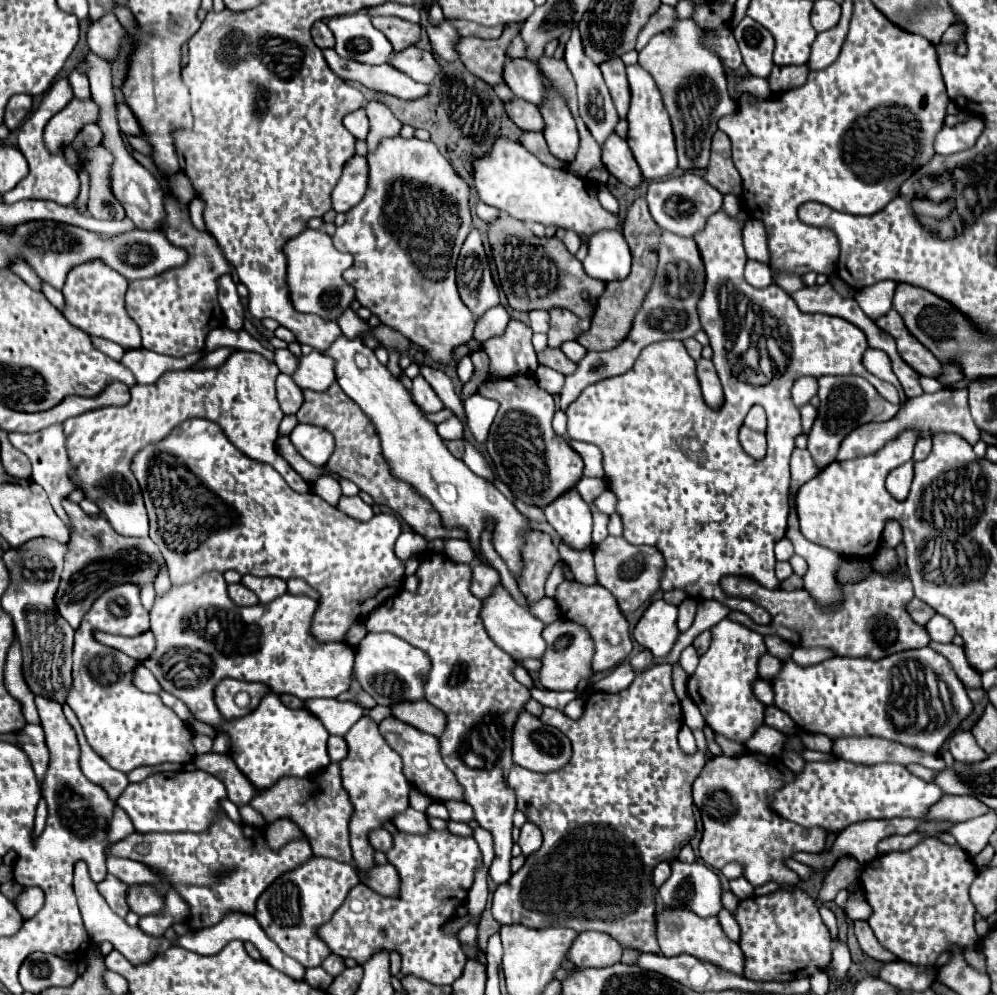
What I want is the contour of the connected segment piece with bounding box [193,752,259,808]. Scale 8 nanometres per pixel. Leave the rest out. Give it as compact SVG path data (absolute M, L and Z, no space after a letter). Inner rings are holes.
M215 752L199 754L193 758L193 764L195 764L195 768L217 776L225 784L225 788L229 792L229 800L233 804L237 804L239 808L249 804L259 794L259 790L237 768L237 764L231 760L229 754L215 754Z

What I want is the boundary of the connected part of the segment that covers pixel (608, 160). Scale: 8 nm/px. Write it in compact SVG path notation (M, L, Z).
M617 134L609 136L609 140L603 144L603 164L609 174L631 188L637 188L643 182L641 168L635 162L629 144Z

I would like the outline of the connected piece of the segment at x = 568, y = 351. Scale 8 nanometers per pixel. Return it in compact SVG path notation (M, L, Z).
M569 342L569 344L563 344L561 346L561 350L563 350L563 354L567 356L567 358L571 358L573 362L579 362L579 360L583 360L585 358L585 354L587 354L587 350L579 344L579 342Z

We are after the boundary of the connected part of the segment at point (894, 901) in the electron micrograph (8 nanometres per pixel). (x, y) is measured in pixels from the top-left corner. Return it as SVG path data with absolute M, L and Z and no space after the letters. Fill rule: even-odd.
M925 838L907 852L889 852L865 864L861 888L873 908L869 926L879 944L905 962L933 966L951 946L967 948L977 944L975 906L969 900L969 886L977 876L973 858L959 846Z

